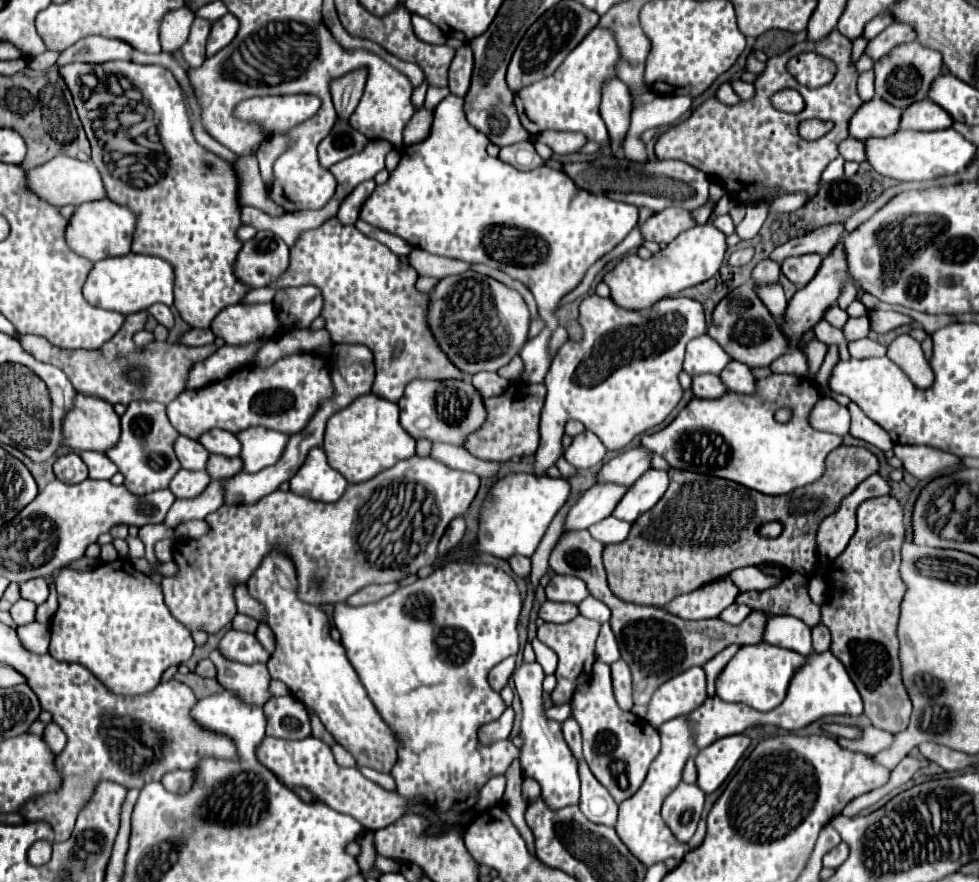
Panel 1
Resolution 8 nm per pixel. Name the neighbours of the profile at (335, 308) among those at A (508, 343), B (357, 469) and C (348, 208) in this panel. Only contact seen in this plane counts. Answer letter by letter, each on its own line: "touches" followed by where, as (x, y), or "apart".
A: touches (437, 340)
B: touches (383, 397)
C: touches (342, 223)

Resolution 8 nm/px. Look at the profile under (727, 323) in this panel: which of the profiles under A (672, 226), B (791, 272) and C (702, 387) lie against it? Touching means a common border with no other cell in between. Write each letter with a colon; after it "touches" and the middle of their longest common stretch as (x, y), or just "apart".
A: apart
B: apart
C: apart

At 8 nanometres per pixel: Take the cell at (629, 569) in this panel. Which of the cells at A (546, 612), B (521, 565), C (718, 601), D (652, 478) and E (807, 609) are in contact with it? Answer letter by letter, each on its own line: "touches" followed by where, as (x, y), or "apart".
A: apart
B: apart
C: touches (695, 589)
D: touches (658, 499)
E: touches (799, 573)

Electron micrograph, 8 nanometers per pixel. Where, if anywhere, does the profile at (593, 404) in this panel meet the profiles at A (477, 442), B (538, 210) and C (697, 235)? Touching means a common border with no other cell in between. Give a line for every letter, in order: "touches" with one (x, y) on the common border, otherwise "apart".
A: touches (540, 418)
B: touches (547, 370)
C: touches (643, 308)

